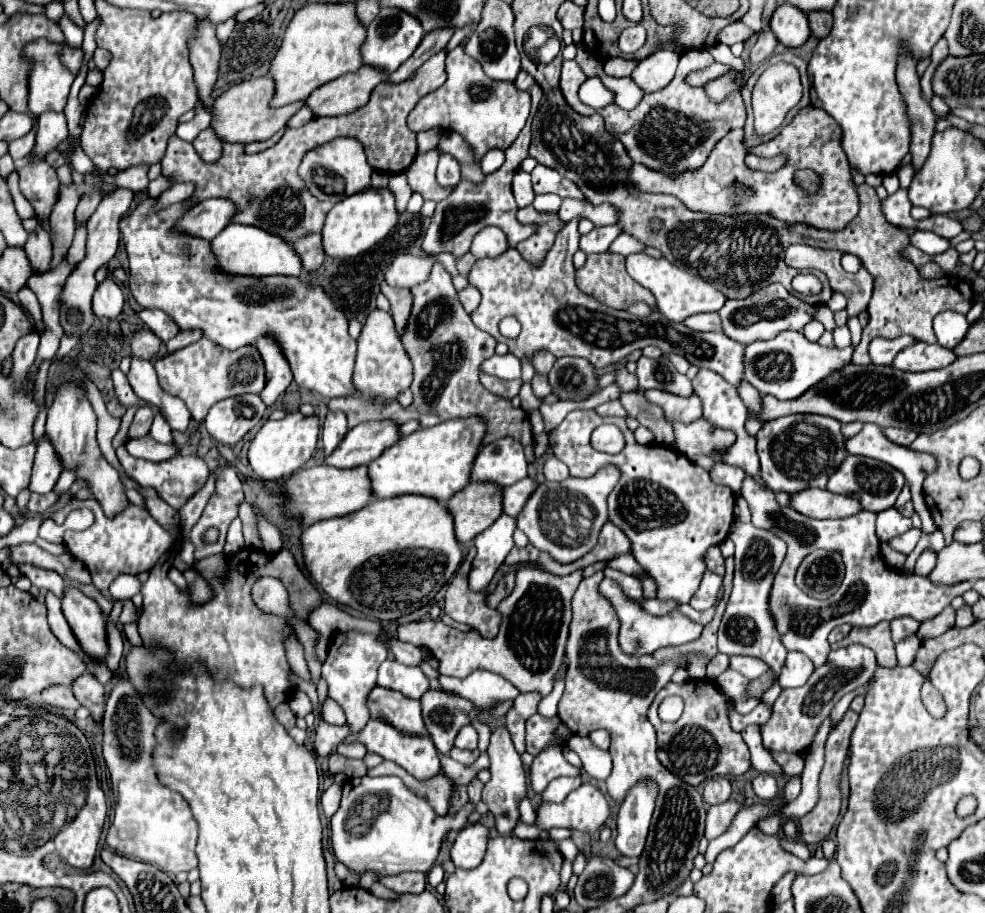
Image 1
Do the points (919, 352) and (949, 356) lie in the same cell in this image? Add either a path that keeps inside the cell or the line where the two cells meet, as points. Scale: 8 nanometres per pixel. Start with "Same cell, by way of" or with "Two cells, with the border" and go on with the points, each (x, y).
Same cell, by way of (923, 362)

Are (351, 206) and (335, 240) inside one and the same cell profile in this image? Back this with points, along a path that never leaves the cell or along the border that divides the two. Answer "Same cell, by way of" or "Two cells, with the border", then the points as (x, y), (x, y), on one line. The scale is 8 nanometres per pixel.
Same cell, by way of (341, 222)

